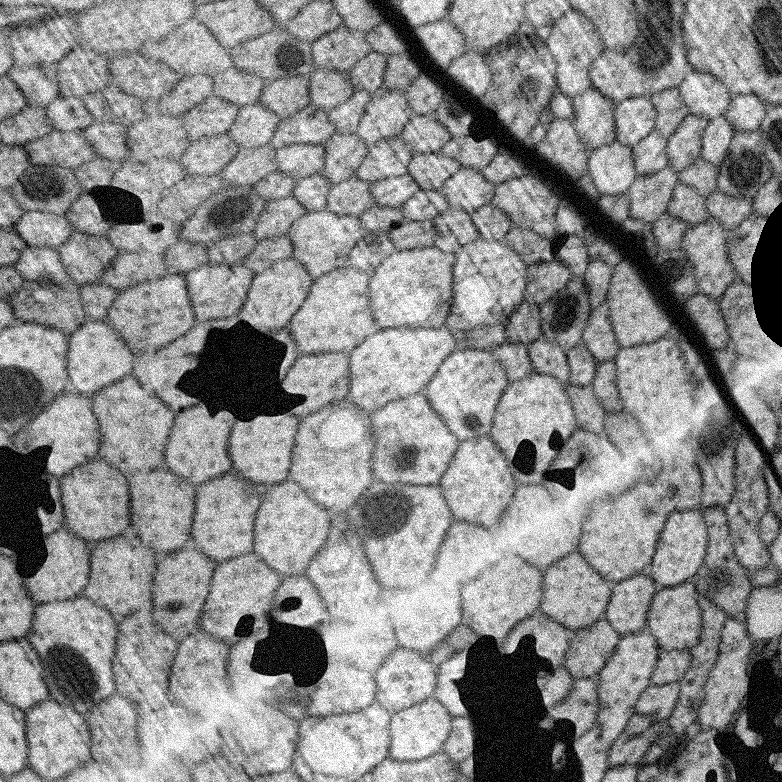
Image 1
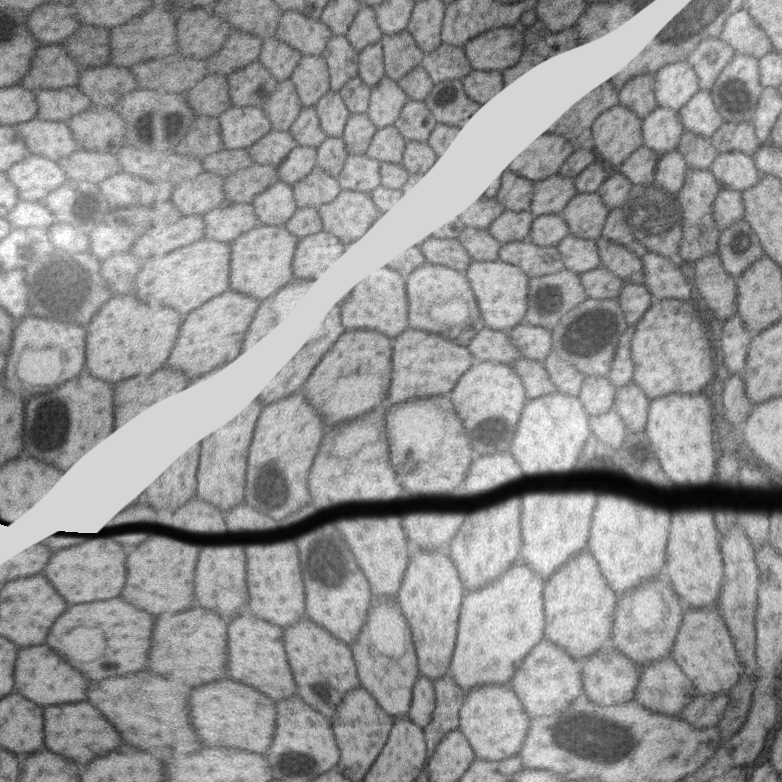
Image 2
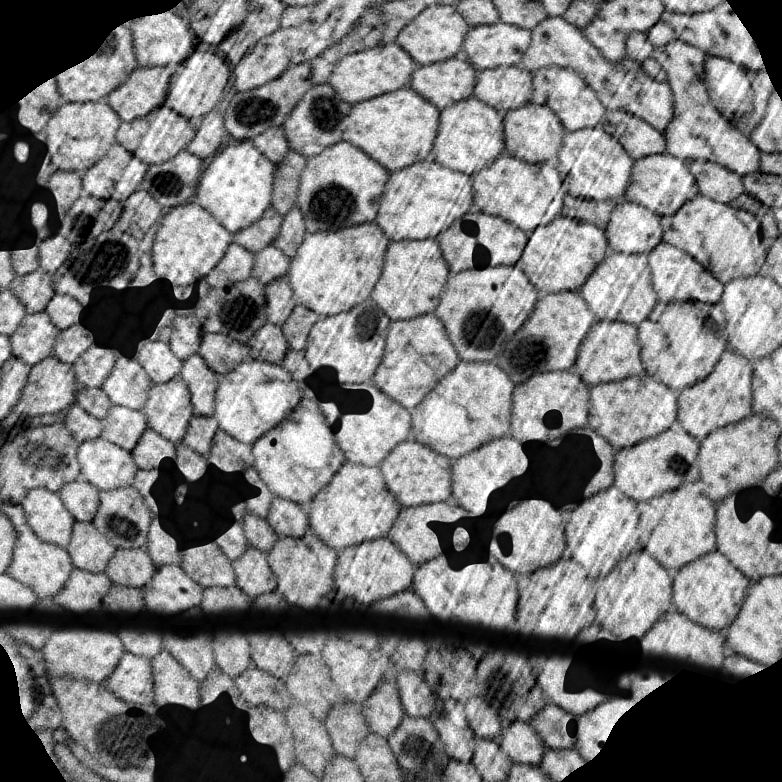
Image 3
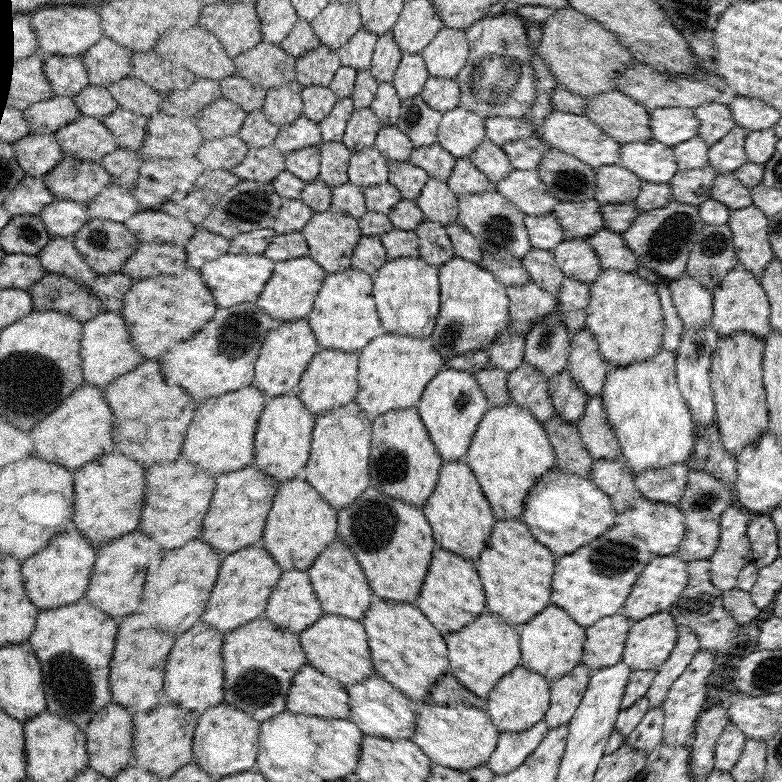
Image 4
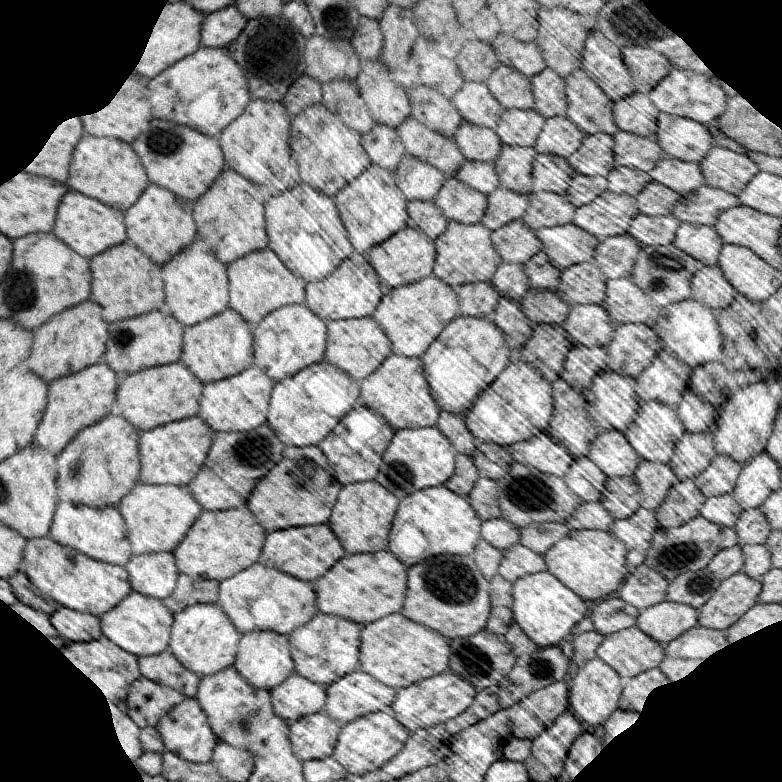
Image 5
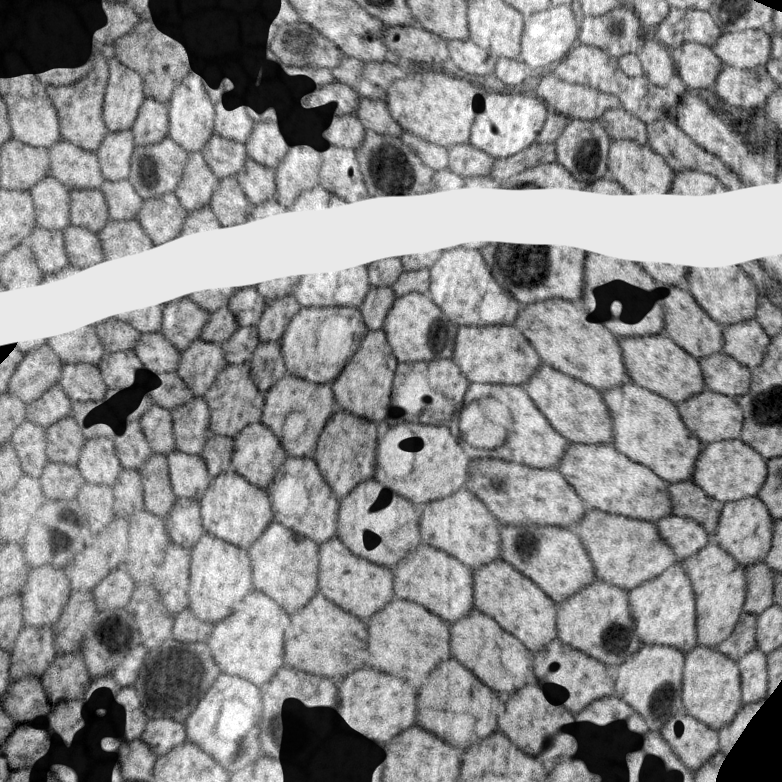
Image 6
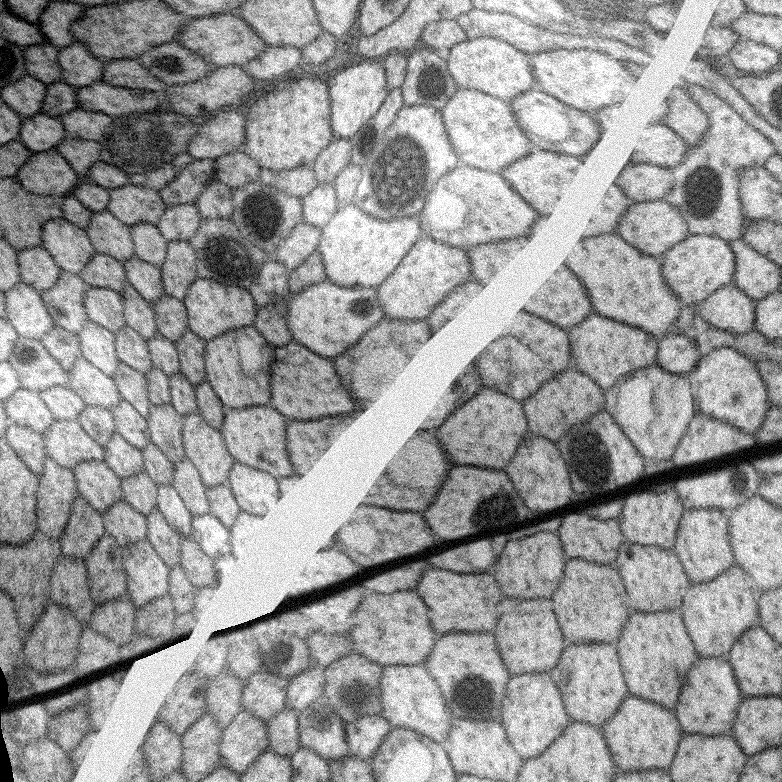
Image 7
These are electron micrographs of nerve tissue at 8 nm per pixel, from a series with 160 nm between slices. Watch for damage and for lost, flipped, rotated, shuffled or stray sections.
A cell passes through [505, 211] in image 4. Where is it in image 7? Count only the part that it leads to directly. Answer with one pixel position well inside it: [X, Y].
[150, 241]

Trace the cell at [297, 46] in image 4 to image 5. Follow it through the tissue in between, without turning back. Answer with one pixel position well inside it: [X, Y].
[638, 115]

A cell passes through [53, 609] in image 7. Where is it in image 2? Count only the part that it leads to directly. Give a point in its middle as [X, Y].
[202, 33]

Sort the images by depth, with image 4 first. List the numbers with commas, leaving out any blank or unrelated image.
4, 1, 3, 5, 6, 2, 7

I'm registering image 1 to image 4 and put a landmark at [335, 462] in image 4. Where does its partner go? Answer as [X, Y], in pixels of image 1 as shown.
[321, 466]

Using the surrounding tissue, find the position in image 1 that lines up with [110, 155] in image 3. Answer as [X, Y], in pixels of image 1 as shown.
[723, 326]

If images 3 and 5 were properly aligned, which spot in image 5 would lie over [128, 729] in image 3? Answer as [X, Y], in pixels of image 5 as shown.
[633, 23]

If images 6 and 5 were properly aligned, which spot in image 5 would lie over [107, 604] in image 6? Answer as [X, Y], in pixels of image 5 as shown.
[368, 31]

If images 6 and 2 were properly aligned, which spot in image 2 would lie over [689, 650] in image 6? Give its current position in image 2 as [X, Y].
[343, 773]

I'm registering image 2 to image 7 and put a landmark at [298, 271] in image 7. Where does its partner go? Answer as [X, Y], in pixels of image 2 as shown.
[545, 369]

